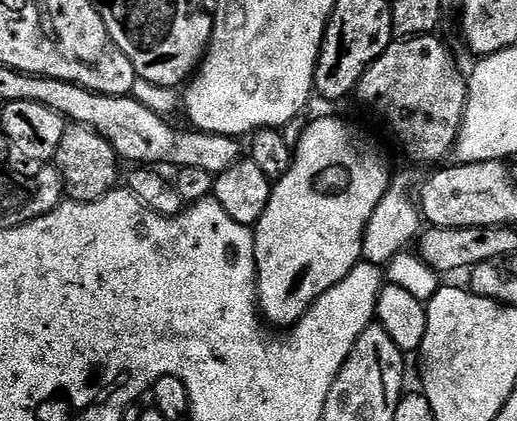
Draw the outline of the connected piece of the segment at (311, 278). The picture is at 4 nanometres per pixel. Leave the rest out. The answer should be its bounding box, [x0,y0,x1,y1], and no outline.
[254,119,394,328]

